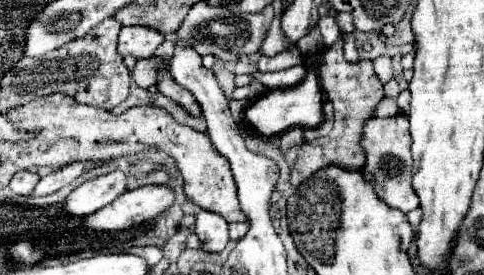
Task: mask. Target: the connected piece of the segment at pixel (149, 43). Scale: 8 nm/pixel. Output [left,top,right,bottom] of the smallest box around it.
[117,28,163,60]

